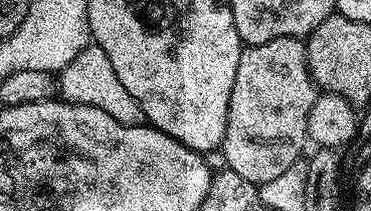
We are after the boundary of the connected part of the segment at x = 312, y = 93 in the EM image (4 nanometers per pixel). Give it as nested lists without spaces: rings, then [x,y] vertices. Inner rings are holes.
[[[274,37],[266,45],[245,46],[238,57],[238,73],[234,73],[234,89],[230,89],[230,105],[226,133],[222,144],[227,170],[246,177],[257,185],[274,181],[290,165],[301,162],[304,143],[309,142],[308,118],[314,106],[318,88],[308,72],[308,48],[303,38]]]

